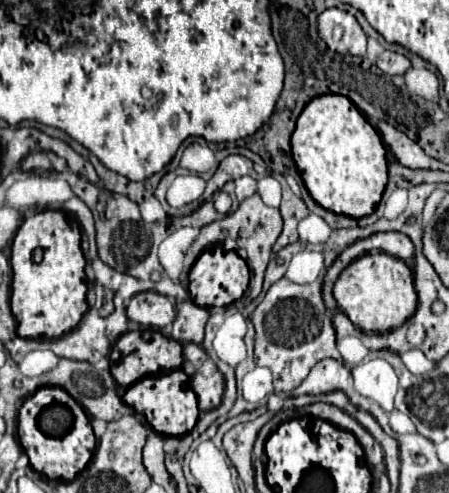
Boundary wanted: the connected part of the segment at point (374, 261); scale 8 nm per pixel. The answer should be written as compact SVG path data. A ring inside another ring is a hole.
M371 252L351 262L333 286L333 296L339 310L361 332L387 332L405 324L417 306L417 294L413 288L411 268L385 252Z

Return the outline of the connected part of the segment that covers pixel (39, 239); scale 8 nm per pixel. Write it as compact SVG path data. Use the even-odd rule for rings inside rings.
M43 210L27 216L17 230L11 244L11 312L17 320L17 334L23 338L59 338L73 330L81 316L87 312L87 284L85 284L85 258L81 252L81 230L73 216L61 210Z

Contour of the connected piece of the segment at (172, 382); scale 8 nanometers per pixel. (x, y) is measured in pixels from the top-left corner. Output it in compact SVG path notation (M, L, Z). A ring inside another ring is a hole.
M175 370L159 378L143 378L131 384L129 390L123 394L123 402L131 406L135 412L143 414L149 426L163 436L185 436L193 430L199 414L195 392L191 390L189 376L183 370Z

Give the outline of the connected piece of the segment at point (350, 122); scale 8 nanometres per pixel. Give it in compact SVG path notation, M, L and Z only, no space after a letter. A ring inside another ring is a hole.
M323 94L313 98L297 120L297 128L291 138L291 150L305 188L319 206L351 218L369 216L377 208L387 184L385 146L375 128L363 118L363 114L359 114L359 110L355 110L355 106L351 106L351 100L339 94Z

